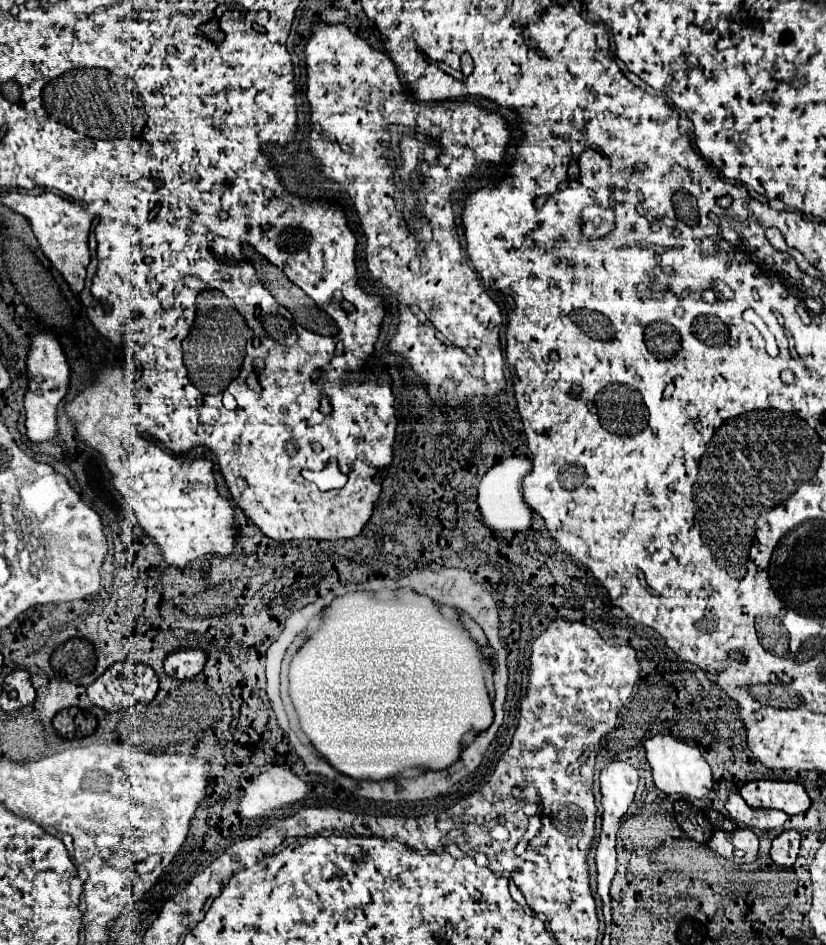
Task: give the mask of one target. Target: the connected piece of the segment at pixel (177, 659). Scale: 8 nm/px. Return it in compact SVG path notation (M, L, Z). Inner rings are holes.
M183 648L167 656L165 674L177 680L193 680L205 666L205 652L199 648Z

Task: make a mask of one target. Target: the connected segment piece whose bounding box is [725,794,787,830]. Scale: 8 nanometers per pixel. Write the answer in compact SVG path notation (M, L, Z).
M733 794L729 796L725 804L729 818L739 826L739 828L751 828L751 830L779 830L783 828L787 814L779 810L765 810L765 808L751 808L747 802L739 796Z

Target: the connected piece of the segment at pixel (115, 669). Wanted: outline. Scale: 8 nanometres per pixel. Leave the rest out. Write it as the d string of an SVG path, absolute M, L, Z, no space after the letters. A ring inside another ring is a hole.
M113 664L107 672L103 672L89 688L89 700L107 710L121 712L127 710L127 704L133 700L153 700L159 690L157 674L145 664Z

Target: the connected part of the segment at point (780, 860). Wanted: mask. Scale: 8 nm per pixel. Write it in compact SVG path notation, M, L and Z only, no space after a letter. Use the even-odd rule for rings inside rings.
M787 830L781 832L775 840L773 840L773 848L771 848L771 858L777 866L793 866L799 854L799 840L801 836L795 830Z

